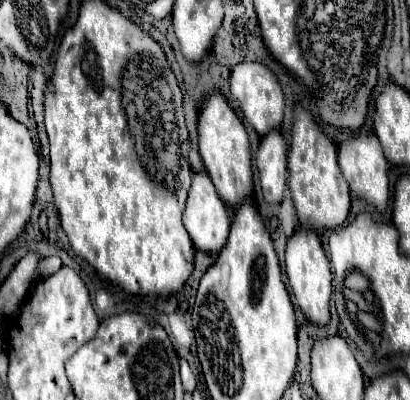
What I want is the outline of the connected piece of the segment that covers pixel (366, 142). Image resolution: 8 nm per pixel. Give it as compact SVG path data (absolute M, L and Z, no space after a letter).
M375 133L353 135L351 139L343 141L339 145L339 165L341 165L343 177L349 183L351 195L371 203L377 211L383 211L387 207L387 201L389 201L389 179L387 179L389 163L387 163L387 159L383 155L381 143L379 143Z

